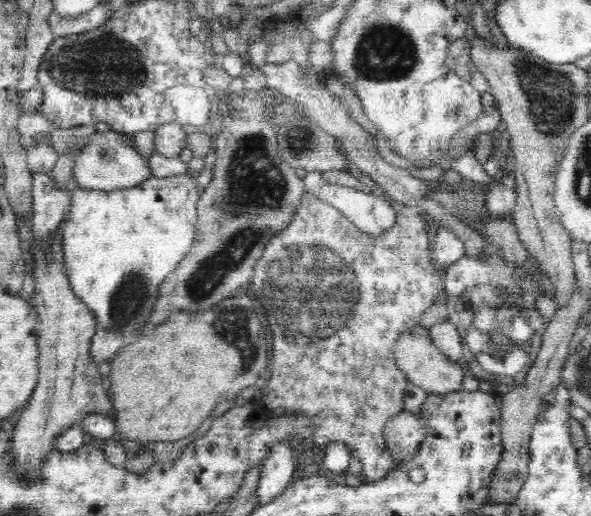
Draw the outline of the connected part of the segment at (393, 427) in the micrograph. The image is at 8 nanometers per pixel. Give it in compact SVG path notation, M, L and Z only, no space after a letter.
M405 411L389 419L383 433L394 460L411 458L428 436L421 417Z

